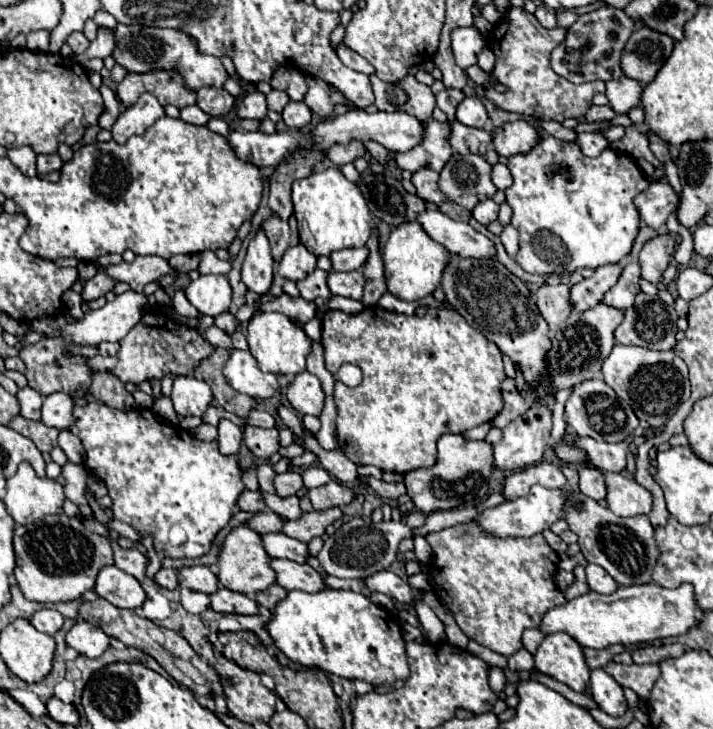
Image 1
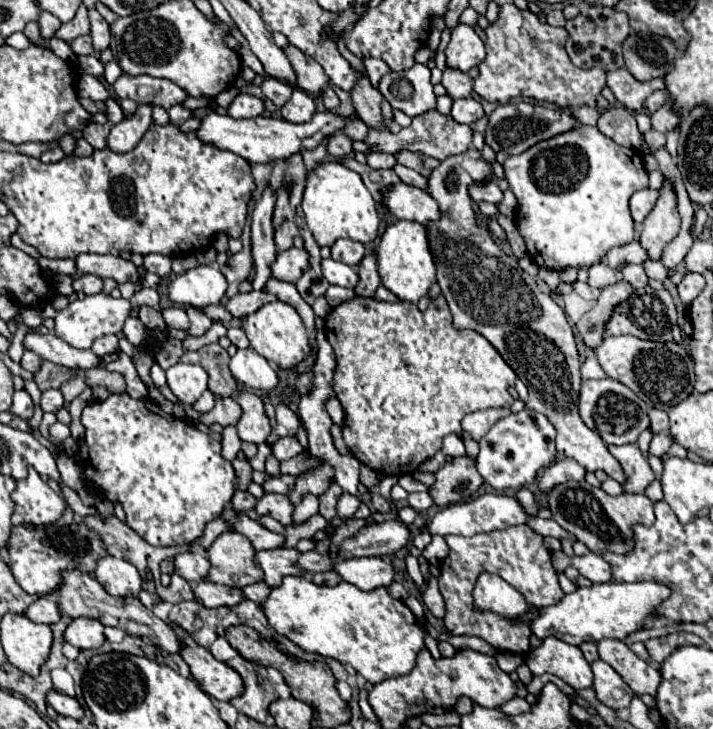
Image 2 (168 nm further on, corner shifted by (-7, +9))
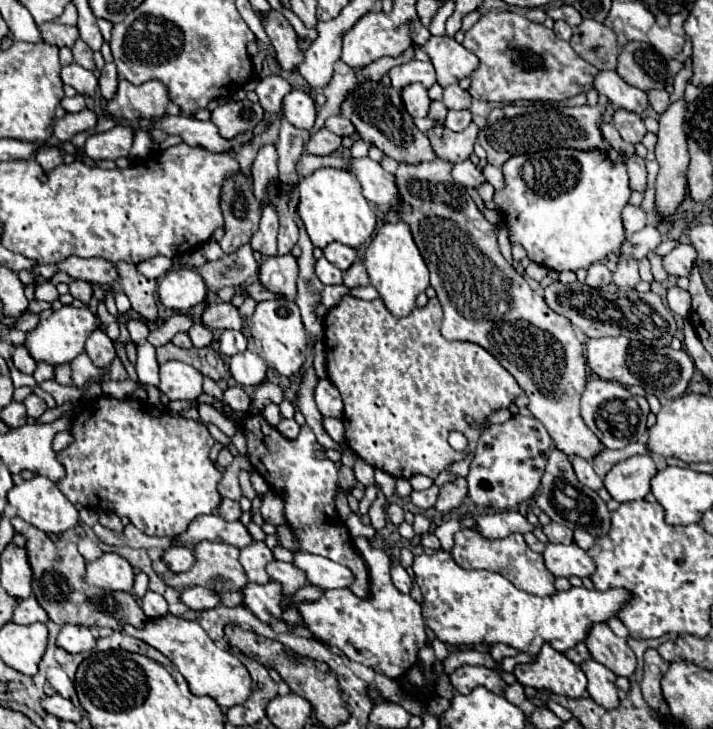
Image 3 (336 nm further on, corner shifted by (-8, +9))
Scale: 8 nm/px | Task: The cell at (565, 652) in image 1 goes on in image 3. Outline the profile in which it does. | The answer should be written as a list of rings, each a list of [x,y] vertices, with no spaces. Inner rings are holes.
[[[544,645],[540,655],[530,665],[516,665],[514,677],[524,687],[546,689],[548,693],[564,695],[568,699],[580,699],[586,691],[586,675],[566,659],[562,653]]]

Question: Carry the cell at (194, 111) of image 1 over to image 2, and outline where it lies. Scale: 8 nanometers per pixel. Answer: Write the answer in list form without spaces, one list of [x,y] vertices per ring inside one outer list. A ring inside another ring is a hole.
[[[177,103],[177,105],[173,105],[171,109],[169,109],[169,121],[171,123],[175,123],[175,125],[183,125],[187,119],[191,119],[193,117],[193,111],[189,109],[189,107],[185,107],[183,103]]]

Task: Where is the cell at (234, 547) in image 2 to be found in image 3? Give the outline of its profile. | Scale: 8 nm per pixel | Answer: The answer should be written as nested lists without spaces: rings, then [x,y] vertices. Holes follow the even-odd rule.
[[[200,541],[196,547],[194,547],[194,565],[184,571],[184,573],[176,573],[176,575],[166,575],[162,581],[168,585],[168,587],[174,587],[178,591],[184,591],[188,587],[206,587],[206,589],[212,589],[216,593],[226,593],[226,591],[240,591],[240,587],[244,587],[244,583],[248,583],[248,579],[244,579],[244,569],[238,561],[238,555],[240,551],[232,545],[226,545],[226,543],[212,543],[212,541]]]

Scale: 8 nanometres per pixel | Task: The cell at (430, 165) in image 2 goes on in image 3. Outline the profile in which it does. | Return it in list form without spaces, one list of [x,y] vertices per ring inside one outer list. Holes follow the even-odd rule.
[[[360,81],[344,99],[340,107],[340,115],[352,121],[356,133],[382,149],[388,157],[406,163],[434,161],[436,153],[428,141],[428,137],[414,125],[414,119],[408,115],[400,93],[394,87],[386,87],[382,81]]]

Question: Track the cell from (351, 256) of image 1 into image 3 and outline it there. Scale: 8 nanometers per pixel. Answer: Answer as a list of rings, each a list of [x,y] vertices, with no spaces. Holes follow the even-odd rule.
[[[330,243],[328,247],[324,247],[324,257],[332,265],[336,265],[338,269],[346,271],[356,259],[356,251],[352,247],[348,247],[348,245],[342,245],[342,243]]]

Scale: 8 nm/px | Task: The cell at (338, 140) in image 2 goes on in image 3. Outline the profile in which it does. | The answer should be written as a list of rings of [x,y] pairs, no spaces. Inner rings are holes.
[[[318,129],[314,135],[308,137],[304,149],[310,155],[330,155],[340,147],[340,143],[342,139],[338,135],[330,133],[328,129]]]

